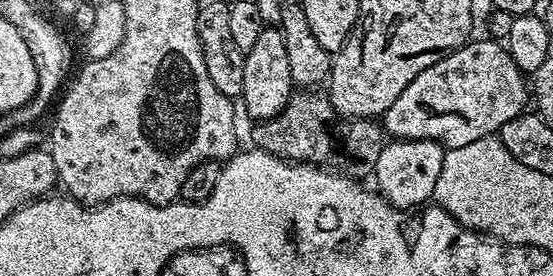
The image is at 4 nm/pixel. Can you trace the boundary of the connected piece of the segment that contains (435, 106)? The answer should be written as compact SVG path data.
M469 41L457 50L447 54L442 60L430 64L406 88L394 104L382 115L382 125L393 139L413 138L414 140L434 140L445 148L470 144L479 138L495 135L506 124L506 120L514 120L519 114L525 113L530 102L530 86L526 75L515 66L507 49L499 41Z

